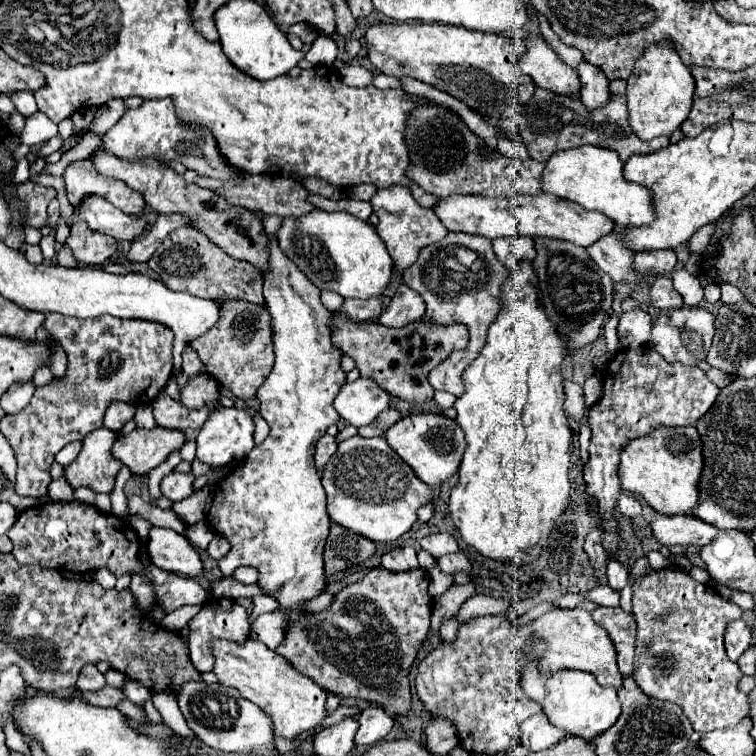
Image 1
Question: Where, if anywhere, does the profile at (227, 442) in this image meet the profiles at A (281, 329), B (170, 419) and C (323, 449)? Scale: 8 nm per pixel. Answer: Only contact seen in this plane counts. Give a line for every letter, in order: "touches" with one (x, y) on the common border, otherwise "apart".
A: touches (246, 455)
B: touches (206, 419)
C: apart

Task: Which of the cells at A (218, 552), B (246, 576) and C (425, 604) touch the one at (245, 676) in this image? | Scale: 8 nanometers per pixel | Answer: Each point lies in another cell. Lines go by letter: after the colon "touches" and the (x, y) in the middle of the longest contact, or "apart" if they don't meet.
A: apart
B: apart
C: touches (301, 672)

